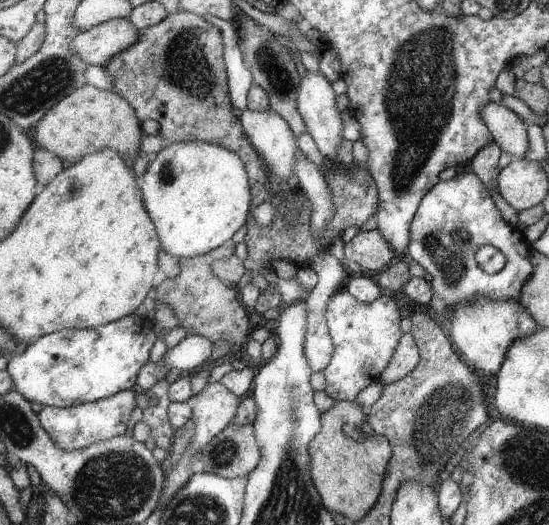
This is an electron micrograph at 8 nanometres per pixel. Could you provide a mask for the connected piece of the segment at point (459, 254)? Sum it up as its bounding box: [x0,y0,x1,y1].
[407,173,533,309]

